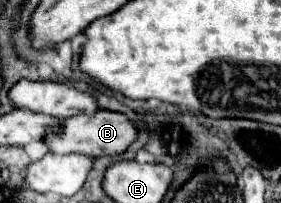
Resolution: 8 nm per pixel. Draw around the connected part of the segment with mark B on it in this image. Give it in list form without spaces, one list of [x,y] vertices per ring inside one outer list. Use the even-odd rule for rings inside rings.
[[[98,110],[92,116],[80,114],[80,116],[72,116],[66,118],[62,122],[60,134],[50,134],[46,138],[46,146],[50,146],[52,152],[56,154],[86,154],[86,156],[116,156],[116,154],[124,154],[138,138],[138,130],[134,126],[134,122],[120,114],[120,112],[110,112],[110,110]]]

